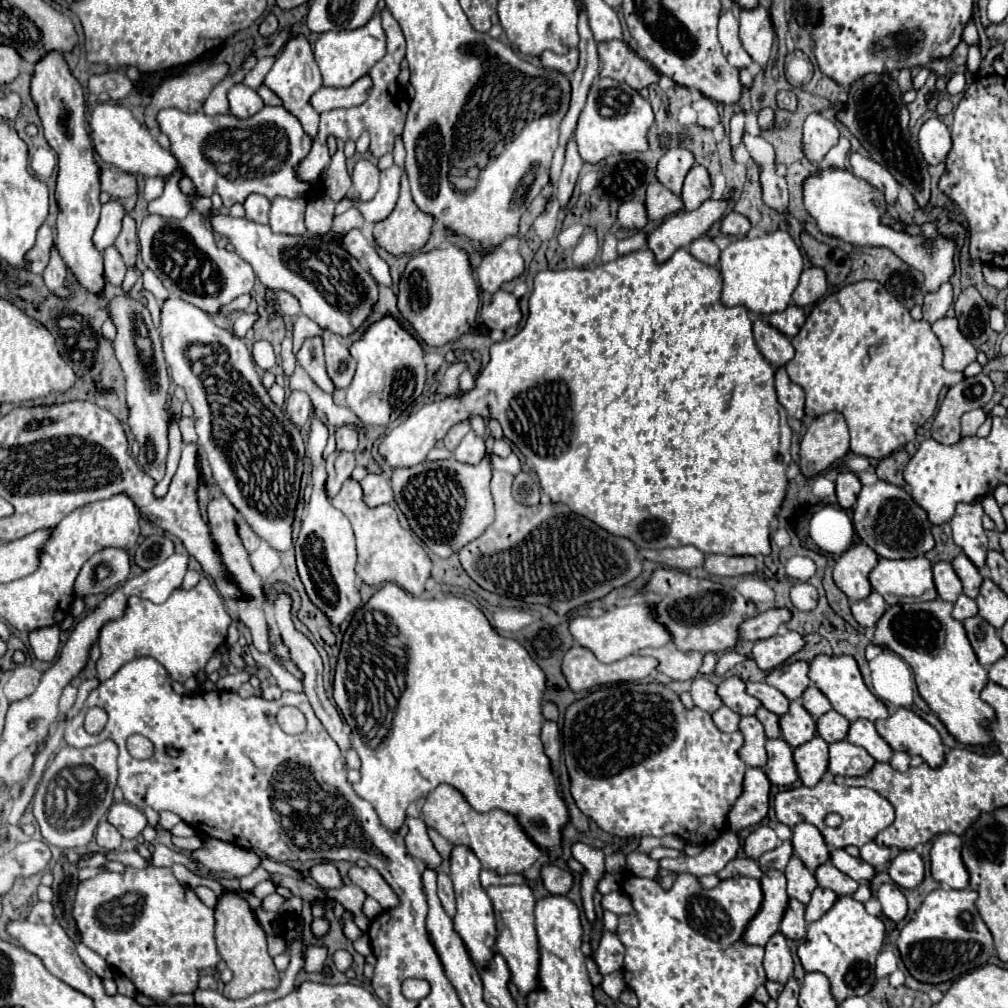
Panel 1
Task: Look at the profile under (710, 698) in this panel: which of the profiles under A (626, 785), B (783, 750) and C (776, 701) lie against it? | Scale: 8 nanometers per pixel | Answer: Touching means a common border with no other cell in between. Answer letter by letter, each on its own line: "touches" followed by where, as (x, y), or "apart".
A: touches (703, 709)
B: apart
C: apart

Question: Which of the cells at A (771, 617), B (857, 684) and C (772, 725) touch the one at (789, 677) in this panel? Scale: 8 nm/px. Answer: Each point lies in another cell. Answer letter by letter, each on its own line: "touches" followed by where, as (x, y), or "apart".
A: apart
B: touches (808, 672)
C: apart

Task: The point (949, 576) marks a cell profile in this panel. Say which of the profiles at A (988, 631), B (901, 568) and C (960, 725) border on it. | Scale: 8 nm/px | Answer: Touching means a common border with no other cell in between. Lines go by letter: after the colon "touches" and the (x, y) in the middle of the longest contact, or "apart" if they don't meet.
A: apart
B: touches (933, 581)
C: touches (945, 600)

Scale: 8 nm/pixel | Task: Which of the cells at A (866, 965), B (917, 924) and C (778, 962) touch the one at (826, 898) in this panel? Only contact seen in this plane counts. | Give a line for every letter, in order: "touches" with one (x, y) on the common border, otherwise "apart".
A: touches (826, 912)
B: apart
C: apart

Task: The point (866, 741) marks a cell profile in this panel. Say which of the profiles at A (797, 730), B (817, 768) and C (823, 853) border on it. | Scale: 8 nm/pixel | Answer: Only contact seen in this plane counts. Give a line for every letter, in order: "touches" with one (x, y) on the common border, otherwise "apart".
A: apart
B: apart
C: apart

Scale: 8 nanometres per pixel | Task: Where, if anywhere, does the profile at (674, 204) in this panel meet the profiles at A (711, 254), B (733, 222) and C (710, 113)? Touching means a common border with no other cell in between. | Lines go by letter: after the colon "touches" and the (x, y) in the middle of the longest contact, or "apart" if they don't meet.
A: apart
B: apart
C: apart

